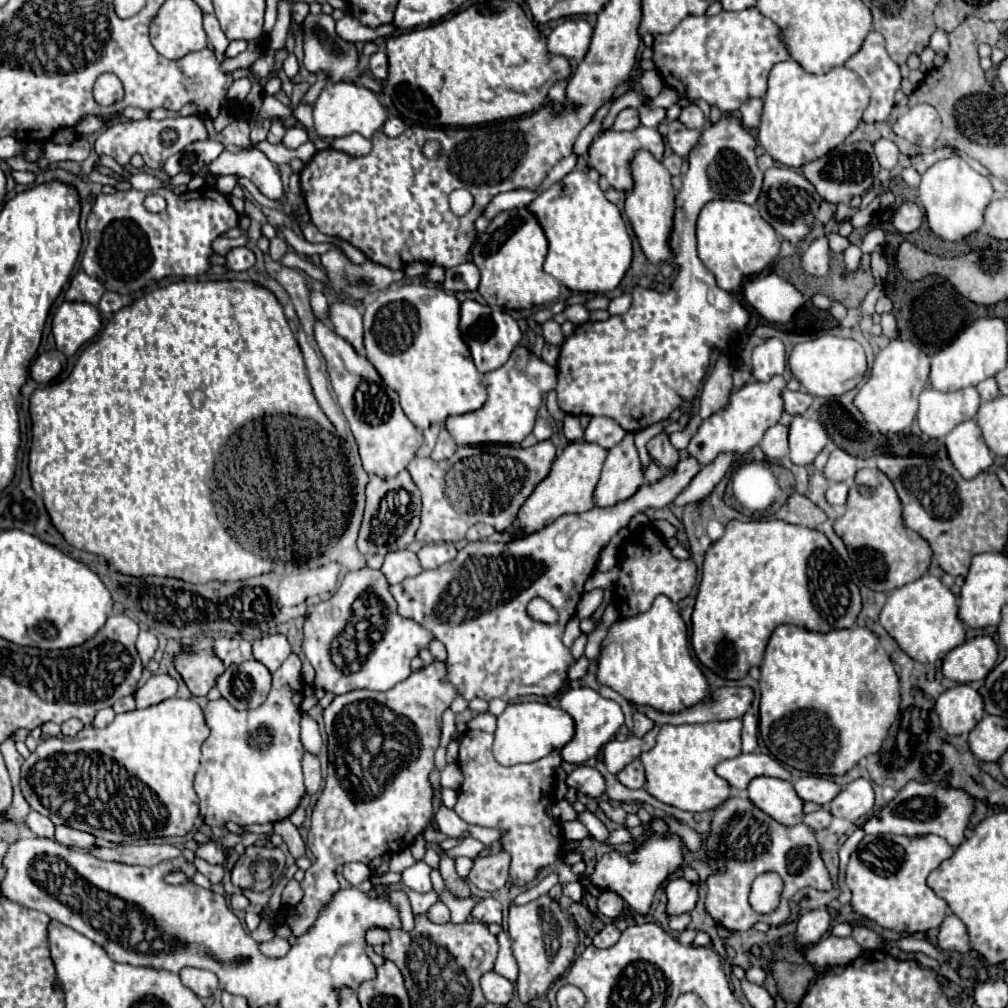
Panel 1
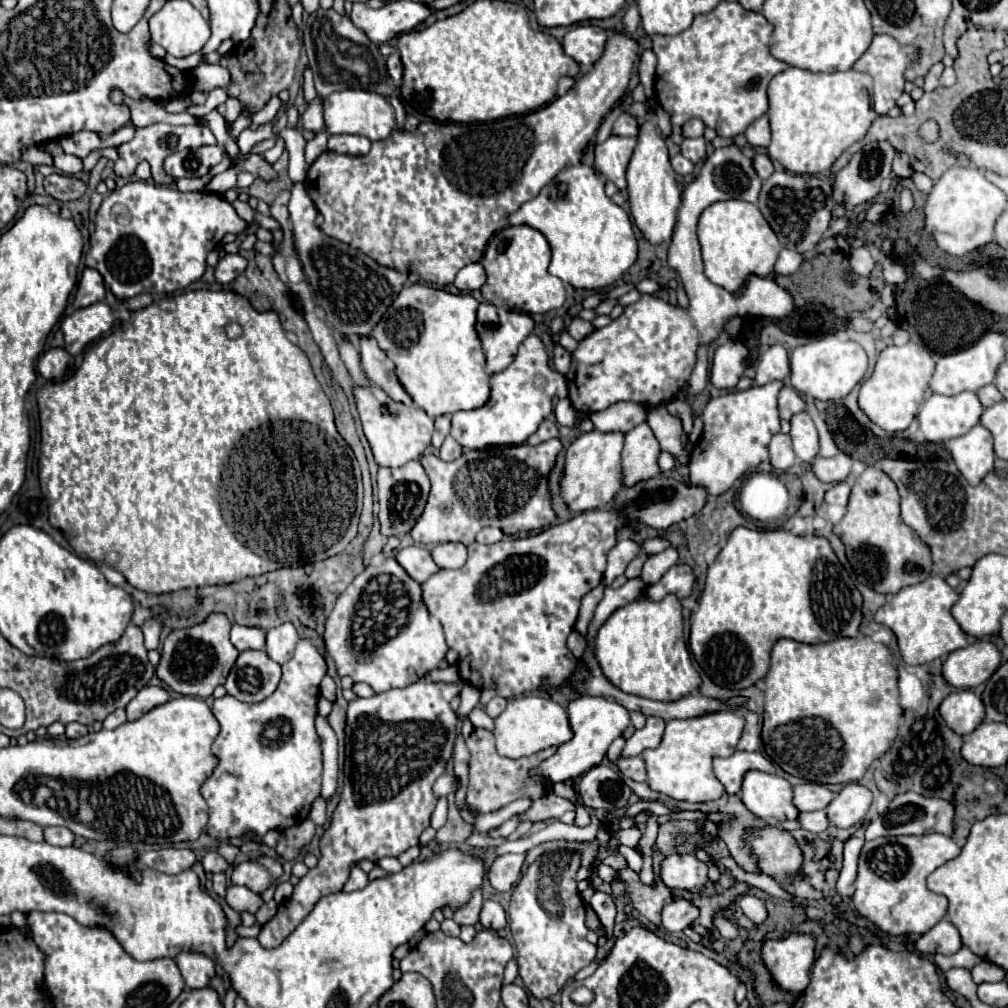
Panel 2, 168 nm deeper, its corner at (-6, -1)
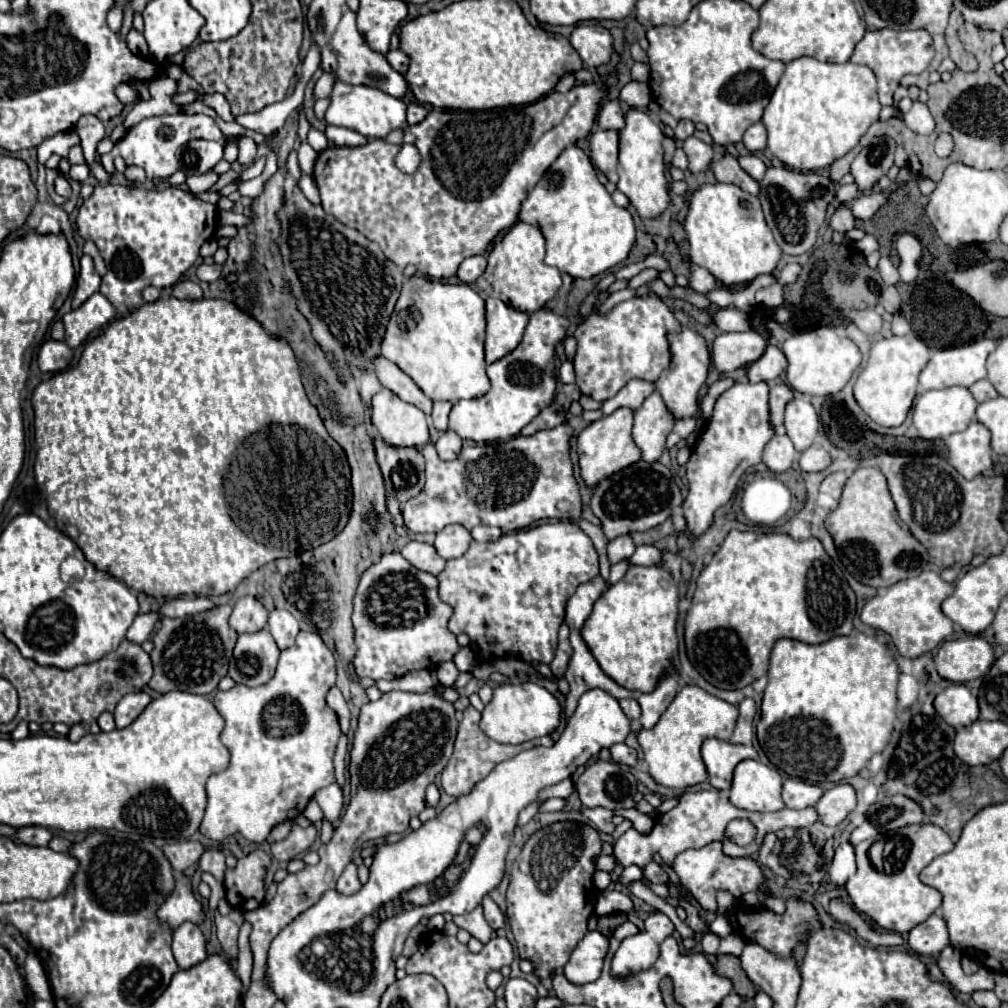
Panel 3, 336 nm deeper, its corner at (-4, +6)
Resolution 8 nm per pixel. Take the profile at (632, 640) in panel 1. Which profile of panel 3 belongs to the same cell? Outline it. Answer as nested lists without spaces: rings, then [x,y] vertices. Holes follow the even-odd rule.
[[[629,566],[627,574],[613,586],[609,586],[601,598],[595,602],[591,616],[583,626],[583,638],[599,662],[601,670],[613,678],[619,686],[633,690],[633,692],[653,692],[657,682],[665,674],[675,672],[675,658],[677,658],[677,582],[663,566]]]

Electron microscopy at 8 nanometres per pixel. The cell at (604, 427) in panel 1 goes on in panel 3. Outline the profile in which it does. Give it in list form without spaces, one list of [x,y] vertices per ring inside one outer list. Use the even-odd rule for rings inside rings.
[[[631,380],[627,382],[613,398],[605,400],[601,406],[603,416],[613,414],[617,408],[629,408],[629,410],[639,410],[643,400],[655,392],[655,384],[645,382],[645,380]]]

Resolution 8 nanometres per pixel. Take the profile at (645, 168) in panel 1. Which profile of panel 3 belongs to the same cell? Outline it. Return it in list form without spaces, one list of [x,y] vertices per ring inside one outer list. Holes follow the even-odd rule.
[[[635,108],[629,110],[625,114],[625,122],[627,122],[625,128],[619,132],[621,142],[619,142],[617,188],[629,198],[631,206],[637,210],[641,218],[657,218],[671,204],[669,182],[667,182],[665,164],[663,164],[663,148],[661,148],[663,132],[643,110],[635,110]]]

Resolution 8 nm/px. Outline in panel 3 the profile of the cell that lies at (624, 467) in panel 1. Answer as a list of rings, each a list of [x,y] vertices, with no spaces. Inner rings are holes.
[[[653,392],[635,412],[633,442],[641,450],[641,460],[657,462],[665,450],[665,438],[673,428],[673,416],[665,410],[659,392]]]

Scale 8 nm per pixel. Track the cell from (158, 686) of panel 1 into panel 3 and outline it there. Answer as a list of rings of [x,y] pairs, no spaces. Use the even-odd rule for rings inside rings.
[[[133,692],[133,694],[125,694],[125,698],[121,698],[121,702],[115,708],[115,722],[117,728],[125,728],[129,726],[143,710],[145,706],[151,702],[151,696],[147,692]]]

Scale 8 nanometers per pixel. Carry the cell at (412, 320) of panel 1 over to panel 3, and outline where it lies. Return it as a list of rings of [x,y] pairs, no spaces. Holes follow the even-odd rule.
[[[423,276],[405,280],[389,318],[381,354],[395,362],[433,402],[477,398],[489,390],[485,374],[485,301],[469,284],[431,282]]]

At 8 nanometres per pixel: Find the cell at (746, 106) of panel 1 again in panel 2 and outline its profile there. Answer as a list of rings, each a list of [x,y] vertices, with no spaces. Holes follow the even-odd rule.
[[[767,115],[759,117],[755,123],[751,123],[745,131],[745,137],[749,141],[751,147],[759,149],[759,147],[769,147],[771,143],[771,131],[769,131],[769,119]]]

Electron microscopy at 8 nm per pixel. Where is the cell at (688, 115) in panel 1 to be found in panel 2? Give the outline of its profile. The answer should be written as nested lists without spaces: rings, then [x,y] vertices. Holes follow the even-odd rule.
[[[691,119],[683,125],[683,137],[689,137],[689,139],[695,139],[695,137],[701,137],[705,131],[705,125],[703,121],[699,119]]]

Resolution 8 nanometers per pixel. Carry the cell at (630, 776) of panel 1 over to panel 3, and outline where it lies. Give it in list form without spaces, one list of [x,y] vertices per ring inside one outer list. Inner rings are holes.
[[[615,744],[615,746],[611,746],[611,758],[617,764],[637,766],[637,750],[629,748],[627,744]]]

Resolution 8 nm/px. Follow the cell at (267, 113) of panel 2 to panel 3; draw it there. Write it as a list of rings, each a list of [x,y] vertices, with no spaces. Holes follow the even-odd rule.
[[[241,138],[239,140],[239,156],[237,156],[237,162],[241,166],[249,166],[249,164],[253,164],[255,154],[257,154],[257,144],[251,138]]]

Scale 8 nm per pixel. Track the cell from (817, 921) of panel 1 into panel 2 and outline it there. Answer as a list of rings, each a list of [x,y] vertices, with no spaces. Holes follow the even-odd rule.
[[[797,933],[781,941],[763,939],[761,961],[781,991],[799,995],[809,985],[809,969],[815,961],[815,937]]]

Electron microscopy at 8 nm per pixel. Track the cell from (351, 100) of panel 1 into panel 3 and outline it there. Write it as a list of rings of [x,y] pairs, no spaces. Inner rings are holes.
[[[335,82],[333,92],[331,92],[331,104],[325,114],[325,122],[333,124],[333,126],[357,130],[359,134],[363,134],[367,138],[385,138],[393,128],[405,126],[405,108],[407,106],[403,100],[393,98],[377,88]]]

